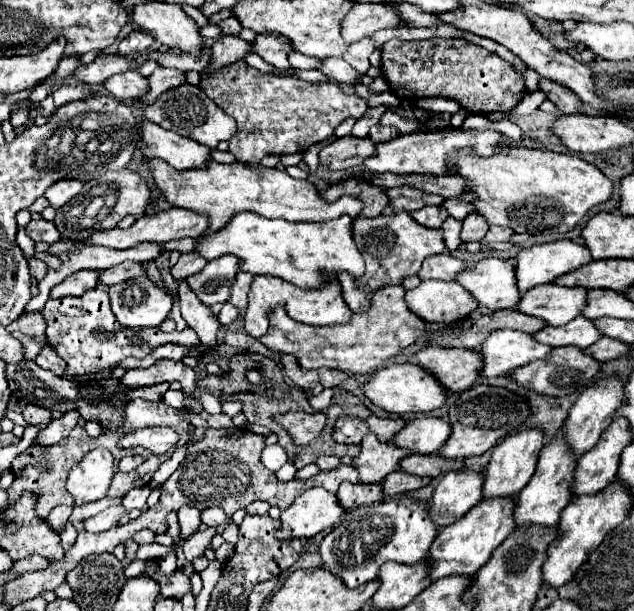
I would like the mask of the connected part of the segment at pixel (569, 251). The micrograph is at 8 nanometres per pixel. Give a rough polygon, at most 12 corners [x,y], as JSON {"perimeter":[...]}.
{"perimeter":[[552,241],[516,255],[520,293],[592,261],[574,241]]}

